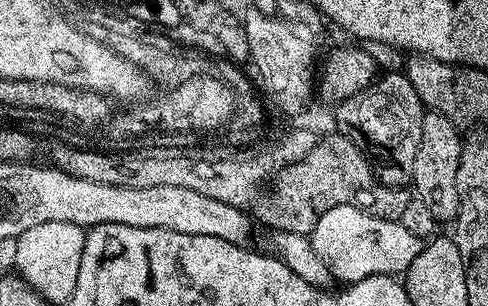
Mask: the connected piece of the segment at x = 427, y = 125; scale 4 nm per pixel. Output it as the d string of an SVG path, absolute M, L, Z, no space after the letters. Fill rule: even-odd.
M427 111L422 117L422 129L420 130L420 150L416 150L416 166L412 166L413 191L423 200L424 205L432 212L438 222L453 221L458 214L460 206L460 194L456 174L460 170L460 158L462 157L463 137L460 129L444 114Z

